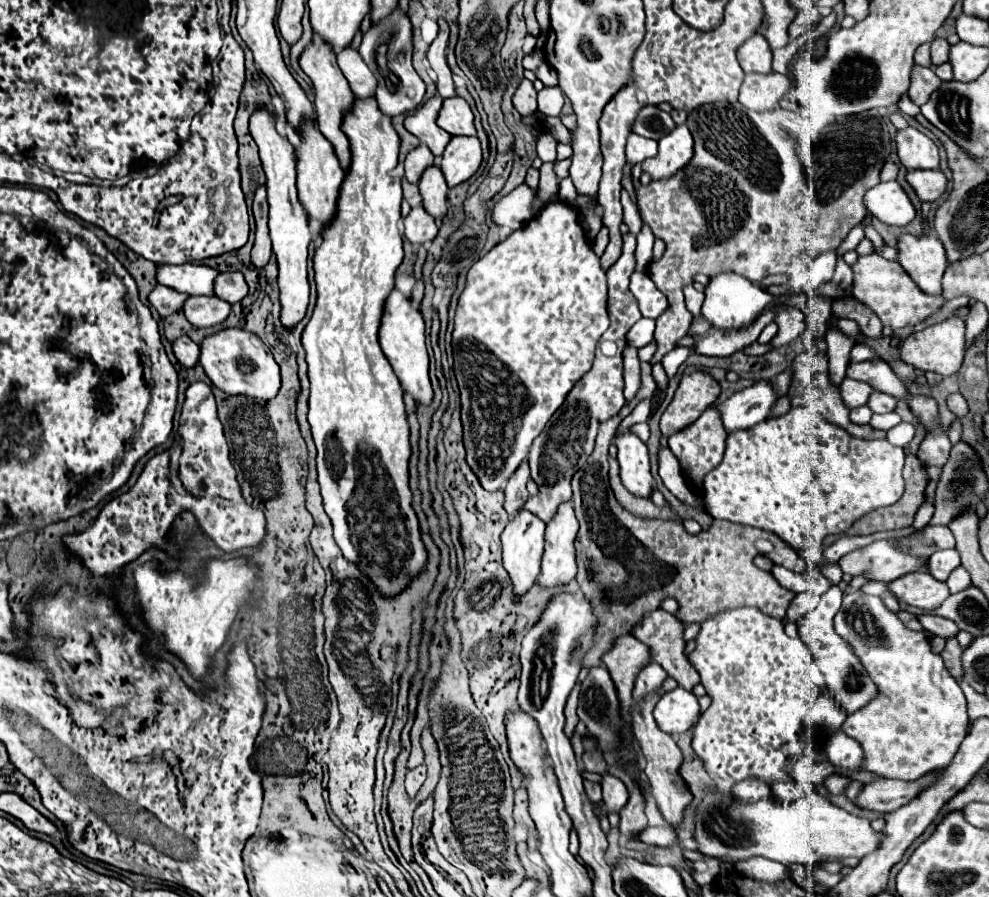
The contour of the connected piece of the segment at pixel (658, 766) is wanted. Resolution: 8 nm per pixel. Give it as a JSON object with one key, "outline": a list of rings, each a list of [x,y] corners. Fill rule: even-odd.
{"outline":[[[668,677],[668,679],[664,681],[660,693],[656,693],[656,695],[652,695],[652,697],[648,697],[648,699],[644,699],[642,703],[636,703],[636,705],[632,707],[632,731],[634,731],[634,737],[636,737],[638,745],[640,745],[640,749],[642,749],[642,755],[644,755],[644,759],[646,759],[644,773],[646,773],[646,777],[648,777],[650,793],[652,793],[654,799],[656,799],[656,805],[658,805],[658,811],[660,811],[662,819],[664,819],[670,827],[680,827],[680,823],[682,823],[682,819],[684,819],[684,811],[686,811],[686,807],[692,803],[694,797],[692,797],[692,793],[686,789],[686,785],[684,785],[684,781],[682,781],[682,777],[680,777],[680,773],[678,773],[678,771],[680,771],[680,765],[682,765],[682,761],[684,761],[682,751],[680,751],[678,743],[676,743],[668,733],[662,733],[662,731],[658,729],[658,725],[656,725],[656,721],[654,721],[654,717],[652,717],[652,709],[654,709],[654,705],[656,705],[656,701],[658,701],[666,691],[672,691],[672,689],[676,689],[676,687],[678,687],[678,683],[676,683],[672,677]]]}

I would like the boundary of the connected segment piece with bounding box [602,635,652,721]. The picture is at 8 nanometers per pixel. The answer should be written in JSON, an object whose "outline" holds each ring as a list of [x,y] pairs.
{"outline":[[[624,635],[616,639],[614,649],[610,649],[602,661],[606,663],[612,681],[618,689],[618,697],[624,709],[624,719],[628,721],[628,705],[632,705],[632,689],[638,673],[652,661],[652,653],[648,645],[636,641],[634,635]]]}

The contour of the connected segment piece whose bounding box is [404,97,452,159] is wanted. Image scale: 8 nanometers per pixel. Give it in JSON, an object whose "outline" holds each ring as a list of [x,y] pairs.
{"outline":[[[432,97],[430,101],[426,101],[424,105],[420,105],[414,113],[410,113],[404,121],[404,127],[416,135],[424,145],[428,145],[428,149],[436,155],[436,159],[440,159],[442,149],[448,145],[448,141],[452,139],[452,135],[448,135],[444,129],[438,127],[436,119],[438,119],[438,111],[442,107],[442,99],[440,97]]]}

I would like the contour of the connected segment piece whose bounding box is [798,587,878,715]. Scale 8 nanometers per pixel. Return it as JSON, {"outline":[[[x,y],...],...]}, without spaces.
{"outline":[[[832,587],[822,595],[820,605],[816,607],[816,611],[810,611],[806,617],[800,619],[798,631],[802,641],[812,649],[812,655],[818,661],[820,671],[824,673],[824,685],[826,689],[840,701],[840,705],[844,705],[844,711],[850,715],[856,709],[868,705],[876,695],[878,695],[878,687],[874,685],[874,681],[868,677],[864,665],[860,663],[860,659],[856,657],[856,653],[852,651],[852,645],[848,641],[844,641],[832,625],[834,615],[838,613],[842,605],[842,591],[840,587]]]}

